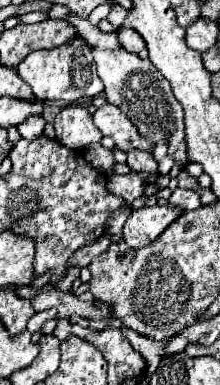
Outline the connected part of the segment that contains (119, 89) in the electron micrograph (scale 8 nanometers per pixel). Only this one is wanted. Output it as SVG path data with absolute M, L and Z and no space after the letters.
M93 48L93 60L97 64L97 72L105 84L107 102L121 108L123 114L137 126L143 138L159 144L171 136L169 154L175 160L187 162L185 156L185 126L183 126L183 108L171 92L169 82L155 72L155 66L149 58L141 60L137 54L127 52L125 48L117 50L97 50Z

